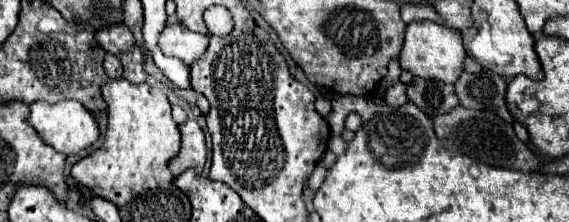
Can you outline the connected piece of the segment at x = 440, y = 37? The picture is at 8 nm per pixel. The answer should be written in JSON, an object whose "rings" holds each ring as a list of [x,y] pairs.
{"rings":[[[423,20],[423,22],[411,22],[405,32],[405,44],[401,50],[401,68],[409,70],[415,76],[421,78],[437,78],[443,82],[457,82],[457,78],[463,72],[463,60],[465,50],[461,44],[461,32],[447,28],[443,24]]]}

